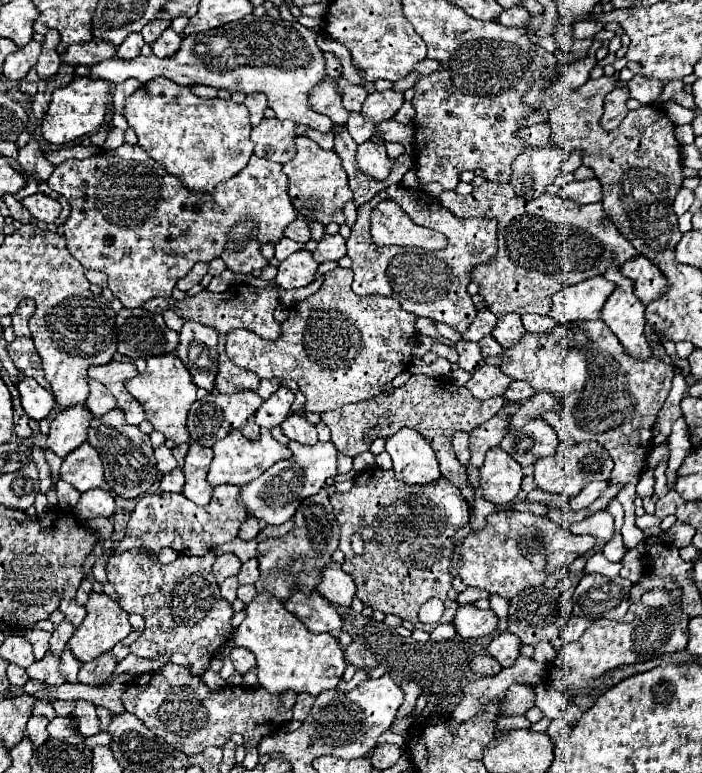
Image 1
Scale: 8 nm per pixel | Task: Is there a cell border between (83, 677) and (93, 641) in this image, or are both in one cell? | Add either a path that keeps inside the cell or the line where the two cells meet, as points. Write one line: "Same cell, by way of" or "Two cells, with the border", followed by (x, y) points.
Two cells, with the border (81, 664), (94, 661), (94, 659), (97, 659), (100, 655), (103, 655), (107, 652), (111, 652)

